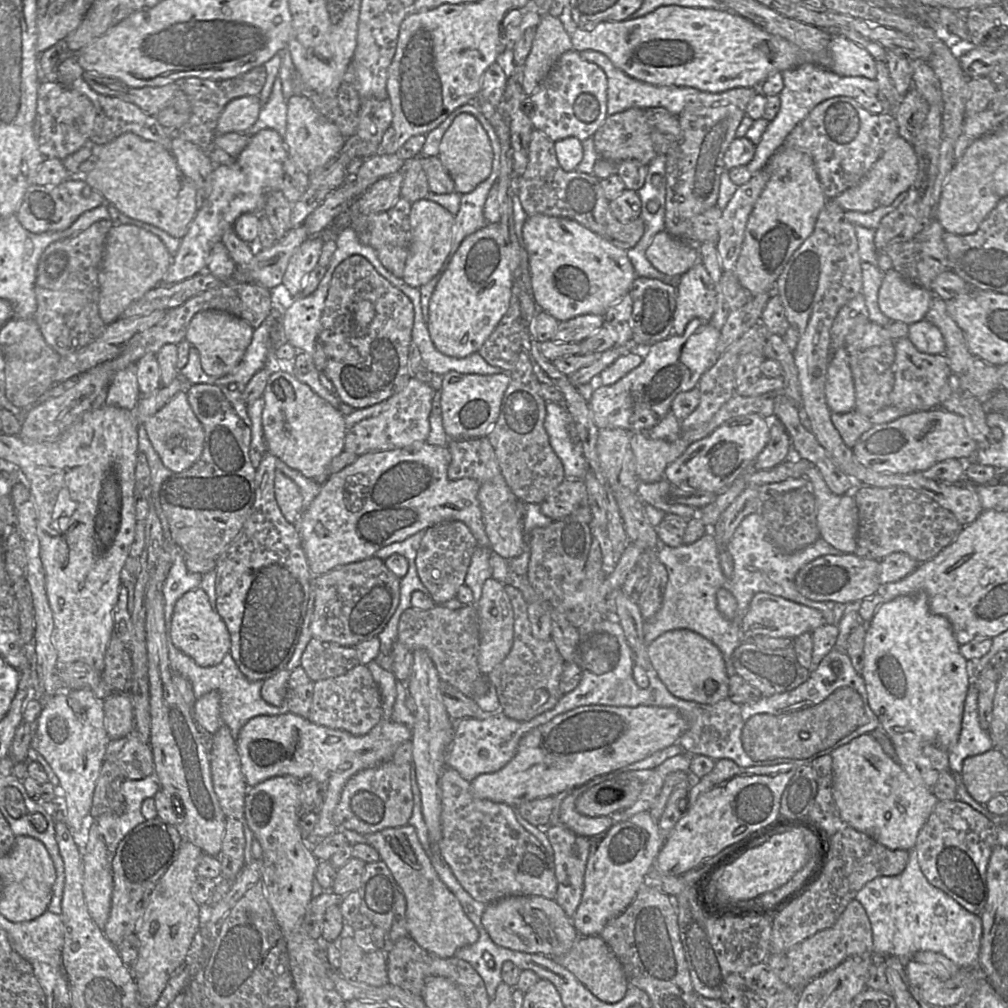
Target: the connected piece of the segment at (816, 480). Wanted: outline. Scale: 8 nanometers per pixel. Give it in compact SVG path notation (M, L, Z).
M814 465L805 471L803 478L809 481L816 499L820 537L842 553L853 554L858 533L858 508L854 498L832 493Z

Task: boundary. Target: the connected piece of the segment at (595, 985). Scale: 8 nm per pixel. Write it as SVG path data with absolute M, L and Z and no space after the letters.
M599 935L579 937L566 954L555 957L554 960L569 970L599 1000L615 1003L624 997L628 982L622 966Z

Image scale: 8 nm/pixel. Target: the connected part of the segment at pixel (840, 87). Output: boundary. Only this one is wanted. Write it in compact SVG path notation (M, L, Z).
M804 63L782 73L784 86L779 93L780 109L765 129L759 143L755 146L753 159L746 165L752 173L756 173L766 166L773 154L782 147L789 133L821 102L837 96L856 98L864 93L868 96L877 96L879 85L876 79L864 76L840 76L828 68L814 63Z

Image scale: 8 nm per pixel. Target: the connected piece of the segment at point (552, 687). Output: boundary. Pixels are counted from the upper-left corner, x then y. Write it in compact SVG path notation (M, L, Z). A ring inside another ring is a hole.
M504 586L513 611L513 645L506 658L486 675L495 688L500 711L516 721L529 721L552 709L562 697L560 678L564 661L554 641L536 639L531 633L527 603L519 590Z

